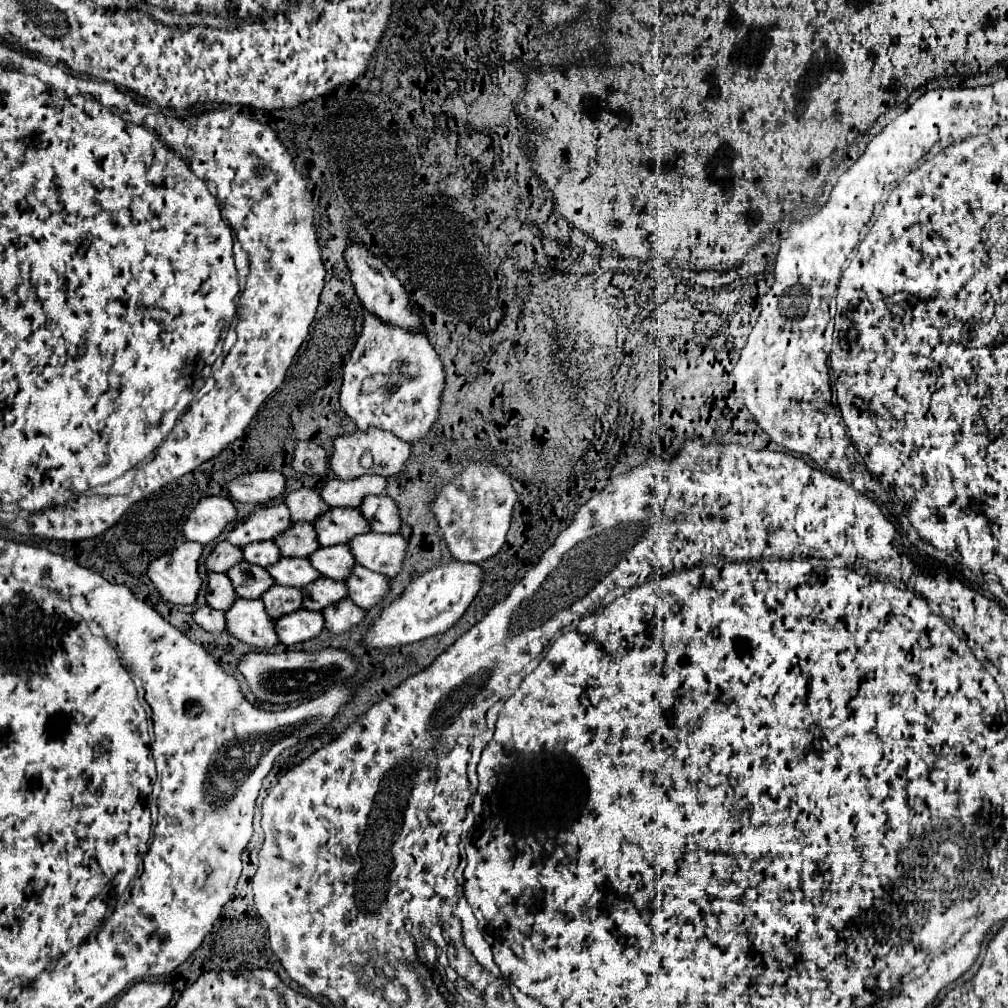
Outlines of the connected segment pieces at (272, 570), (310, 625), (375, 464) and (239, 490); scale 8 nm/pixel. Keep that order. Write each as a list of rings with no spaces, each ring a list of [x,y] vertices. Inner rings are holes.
[[[284,557],[280,559],[280,563],[276,563],[276,567],[268,567],[268,573],[276,579],[278,585],[298,589],[304,589],[306,585],[322,577],[322,573],[316,571],[308,559],[284,559]]]
[[[308,609],[294,611],[292,615],[286,615],[284,619],[276,619],[276,633],[280,635],[280,641],[284,645],[296,645],[308,639],[314,639],[322,633],[326,627],[324,615]]]
[[[372,427],[372,431],[368,431],[368,435],[354,431],[352,435],[336,437],[334,439],[334,453],[330,457],[330,469],[340,479],[356,479],[356,477],[366,475],[366,473],[378,473],[384,477],[392,477],[404,469],[410,453],[412,451],[410,451],[408,443],[396,439],[394,435],[388,435],[386,431]]]
[[[258,471],[250,475],[240,475],[228,483],[228,493],[232,499],[252,505],[264,505],[280,497],[286,489],[286,477],[278,471]]]

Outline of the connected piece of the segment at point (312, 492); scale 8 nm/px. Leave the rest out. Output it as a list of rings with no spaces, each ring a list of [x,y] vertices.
[[[298,489],[288,493],[286,505],[292,513],[292,523],[298,523],[298,521],[314,523],[330,509],[316,489]]]

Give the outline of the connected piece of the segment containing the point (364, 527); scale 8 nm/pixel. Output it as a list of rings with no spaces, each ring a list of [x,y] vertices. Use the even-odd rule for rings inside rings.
[[[342,507],[330,509],[328,515],[324,515],[324,519],[318,519],[314,523],[314,527],[322,547],[346,545],[356,535],[370,531],[370,523],[364,519],[364,515],[358,509],[352,511]]]

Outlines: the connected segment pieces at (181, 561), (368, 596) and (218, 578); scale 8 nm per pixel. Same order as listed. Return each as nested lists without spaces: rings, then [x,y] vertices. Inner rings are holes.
[[[186,541],[176,551],[162,555],[148,567],[148,577],[160,595],[176,605],[192,605],[202,587],[198,561],[204,545]]]
[[[362,565],[354,567],[354,573],[346,579],[346,583],[350,599],[362,609],[372,609],[374,605],[378,605],[390,589],[390,579],[386,575],[374,573]]]
[[[210,573],[208,575],[206,601],[210,607],[220,609],[220,611],[228,611],[232,607],[232,603],[236,601],[236,591],[226,573]]]

